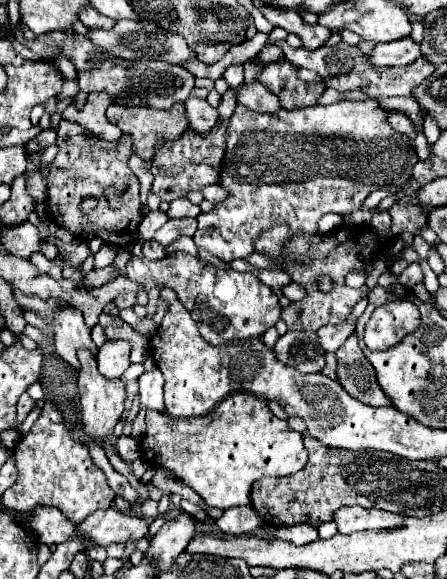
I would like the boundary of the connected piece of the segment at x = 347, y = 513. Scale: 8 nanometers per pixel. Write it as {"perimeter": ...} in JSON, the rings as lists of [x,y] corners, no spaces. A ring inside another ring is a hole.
{"perimeter":[[[340,508],[334,516],[338,524],[338,532],[352,534],[360,530],[382,530],[382,528],[396,528],[402,524],[402,516],[396,516],[386,510],[374,510],[374,508]]]}

